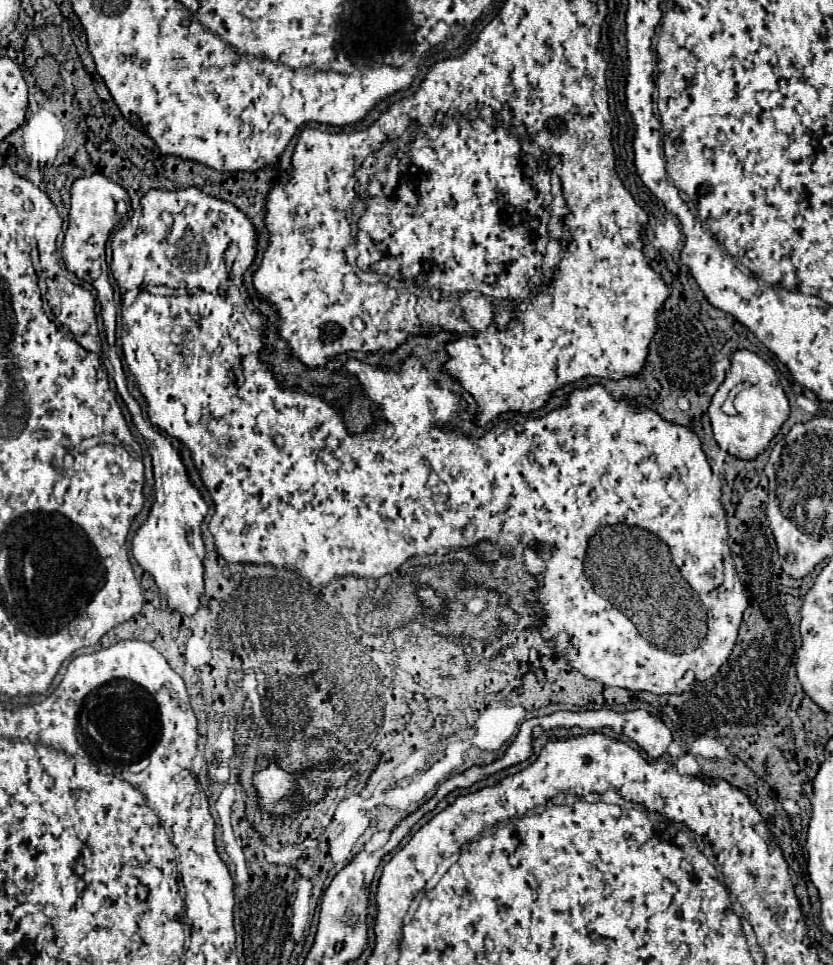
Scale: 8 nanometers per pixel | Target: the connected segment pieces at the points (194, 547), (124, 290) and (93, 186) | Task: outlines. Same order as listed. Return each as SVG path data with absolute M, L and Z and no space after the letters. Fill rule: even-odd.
M107 264L102 268L101 277L97 281L89 283L95 287L97 291L97 299L101 303L101 317L103 317L103 325L105 325L105 333L107 333L107 343L109 343L109 361L115 369L115 385L117 391L121 395L121 399L125 401L131 419L137 427L137 431L145 437L151 459L153 459L153 475L155 475L155 485L153 485L153 505L151 511L147 515L147 519L141 523L141 527L137 529L135 537L133 537L133 557L135 561L153 575L157 587L165 593L169 607L185 613L185 615L195 615L195 611L199 609L199 597L203 595L203 557L205 557L206 549L201 539L201 521L207 515L207 504L205 503L201 493L195 489L195 485L191 483L187 469L181 461L181 457L177 455L177 451L173 449L173 445L157 431L153 429L151 423L147 423L141 415L141 407L139 403L133 399L133 395L127 389L127 377L123 373L121 367L121 359L115 351L116 343L116 320L117 305L113 301L113 289L109 280L109 267ZM191 529L193 539L187 541L187 531Z
M189 187L189 189L178 189L175 191L159 191L159 189L151 189L151 191L149 191L149 193L145 193L145 197L141 199L139 209L133 213L133 217L129 219L129 223L113 235L113 239L111 239L111 249L113 249L111 273L113 273L115 281L117 281L117 285L119 285L119 289L121 289L121 297L123 297L123 303L121 303L121 305L123 305L123 307L121 307L121 313L123 313L121 347L123 347L125 361L127 361L127 365L129 365L131 373L135 375L135 383L137 383L137 387L141 389L143 397L147 399L147 413L149 413L151 423L153 423L153 425L157 425L157 427L161 427L161 429L165 429L169 435L177 437L179 441L183 441L183 443L191 449L191 453L193 453L193 461L195 461L197 469L199 469L199 465L201 465L201 477L203 477L203 483L207 485L207 491L209 491L209 495L213 497L213 503L215 503L215 515L213 515L213 519L211 519L211 523L209 523L209 531L213 533L213 537L215 537L215 547L217 547L219 555L221 555L225 561L233 561L233 563L271 563L271 565L277 565L277 567L287 567L287 569L297 571L297 573L299 573L303 579L307 579L311 585L327 585L331 579L335 579L335 577L339 577L339 575L341 575L341 577L343 577L343 575L355 575L355 577L381 577L381 575L387 575L387 573L395 571L399 565L403 565L403 563L405 563L409 557L413 557L413 555L449 553L449 551L451 551L451 549L455 549L455 547L469 547L469 545L473 545L473 543L477 543L477 541L481 541L481 539L499 539L499 537L501 537L501 539L503 539L505 543L509 543L509 545L511 545L511 543L517 543L517 541L521 541L521 543L539 543L539 545L537 545L537 551L541 551L541 549L543 549L543 547L547 547L547 545L553 545L553 547L555 547L555 551L553 551L553 553L551 553L551 557L545 561L545 563L547 563L547 573L543 575L543 587L541 587L541 591L533 591L533 593L527 597L527 601L537 601L537 603L543 607L545 615L547 615L547 617L543 619L543 627L539 629L539 631L543 633L543 637L545 637L545 639L547 639L547 641L549 641L549 643L551 643L559 653L563 653L563 655L565 655L565 659L569 661L569 665L571 665L571 667L575 667L577 671L581 671L585 677L595 679L595 681L599 681L599 683L603 683L603 685L623 687L623 689L629 689L629 691L649 691L649 693L655 693L655 695L665 695L665 693L675 693L677 681L679 681L681 677L685 677L687 673L693 673L697 681L707 681L707 679L711 679L711 677L719 671L719 667L729 659L729 655L731 655L731 651L733 651L733 647L735 647L735 643L737 643L737 631L739 631L741 621L743 621L743 611L747 609L749 601L747 601L747 597L745 597L745 593L743 593L743 585L741 585L741 581L739 581L737 573L733 571L733 559L731 559L731 551L729 551L729 545L727 545L726 512L723 505L721 505L721 483L719 483L719 479L711 473L711 467L709 467L709 463L707 463L707 459L705 459L705 453L703 453L703 449L701 449L701 441L699 441L699 437L697 437L695 433L691 433L687 427L681 427L681 425L669 423L669 421L665 421L665 419L652 409L633 405L637 404L635 401L627 401L627 399L615 401L615 399L613 399L613 397L611 397L611 395L609 395L601 385L591 385L591 387L587 387L587 389L577 389L577 391L573 391L573 393L569 395L569 403L567 403L567 407L563 407L563 409L555 409L555 411L551 411L549 415L545 415L545 417L541 417L541 419L535 419L535 421L531 419L531 421L527 421L527 423L525 423L525 431L523 431L523 433L517 433L513 427L493 427L493 429L491 429L489 433L485 433L481 439L461 437L461 435L457 435L457 433L453 433L453 431L443 429L443 425L445 425L447 421L451 421L453 417L457 417L457 415L465 409L465 401L463 401L463 399L459 399L457 395L453 395L453 393L449 393L449 391L439 389L437 385L433 385L433 383L427 379L427 373L423 371L421 363L419 363L417 359L409 357L409 359L403 363L403 373L399 373L399 375L397 375L397 373L391 373L391 371L381 371L381 369L377 369L377 367L369 367L369 365L365 365L365 363L361 363L361 361L355 361L355 359L349 359L349 361L347 361L345 369L347 369L351 375L357 375L357 377L359 377L359 381L361 381L363 389L365 389L365 393L369 395L369 398L374 404L372 413L374 417L377 417L377 427L375 427L371 433L351 437L351 435L347 433L347 429L345 429L345 425L343 425L343 421L341 421L339 413L333 409L333 405L329 405L329 403L321 401L321 397L305 395L305 393L301 393L299 389L287 391L287 389L281 389L281 387L277 385L277 381L275 381L273 373L269 371L269 367L267 367L267 365L263 365L263 363L259 361L259 351L261 351L261 333L259 333L257 329L253 329L253 327L251 327L251 323L247 321L245 313L239 313L239 309L237 309L237 307L235 307L235 305L233 305L233 303L231 303L231 301L226 297L229 283L233 283L233 275L235 275L235 281L239 281L241 297L245 297L241 277L243 277L245 269L251 265L253 255L255 255L255 229L253 229L251 221L246 217L246 215L243 215L237 207L233 207L233 205L231 205L231 203L227 203L227 201L213 199L213 197L209 197L209 195L201 193L201 191L199 191L199 189L195 189L195 187ZM231 243L237 243L237 247L239 247L239 259L233 263L233 273L231 273L231 271L227 271L225 264L221 264L221 260L224 259L225 251L227 251L227 247L229 247ZM387 423L391 423L391 425L393 425L393 429L395 429L393 437L385 437L385 433L383 433L383 431L385 431L385 427L387 427ZM633 434L645 434L645 443L643 443L643 441L635 441L633 439Z
M95 173L91 177L81 177L71 187L71 209L69 209L69 227L65 231L63 241L63 261L67 271L75 273L79 279L89 279L89 269L95 259L105 255L105 243L115 229L115 225L121 221L130 209L127 191L103 177L101 173Z

